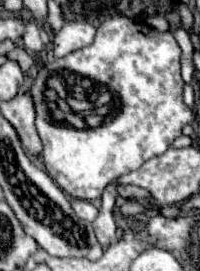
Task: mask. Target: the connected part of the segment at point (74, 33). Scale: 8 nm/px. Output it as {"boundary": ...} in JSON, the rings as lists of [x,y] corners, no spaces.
{"boundary":[[[74,19],[64,23],[64,27],[52,39],[54,57],[64,57],[76,49],[88,47],[94,41],[94,33],[96,29],[84,19]]]}

